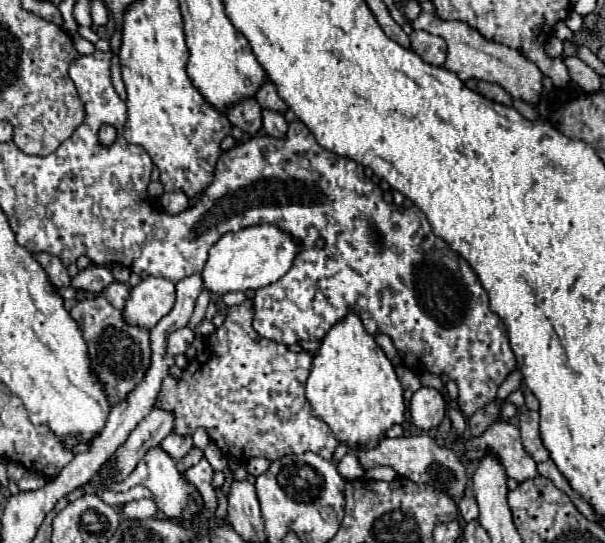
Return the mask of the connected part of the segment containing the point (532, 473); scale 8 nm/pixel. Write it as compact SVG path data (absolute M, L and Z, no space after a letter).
M497 421L481 437L473 437L467 443L467 455L471 459L481 459L485 449L489 449L497 457L501 457L507 475L517 479L519 483L539 477L537 463L525 451L525 447L521 443L521 433L515 425L511 425L507 421Z

